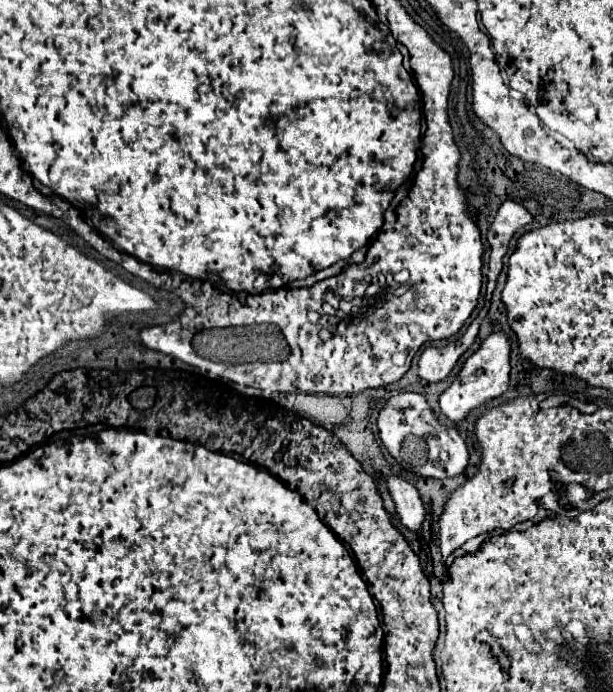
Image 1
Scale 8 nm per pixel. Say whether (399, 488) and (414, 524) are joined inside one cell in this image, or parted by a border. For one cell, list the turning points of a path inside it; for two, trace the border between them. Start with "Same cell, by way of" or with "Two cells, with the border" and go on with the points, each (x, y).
Same cell, by way of (402, 506)

